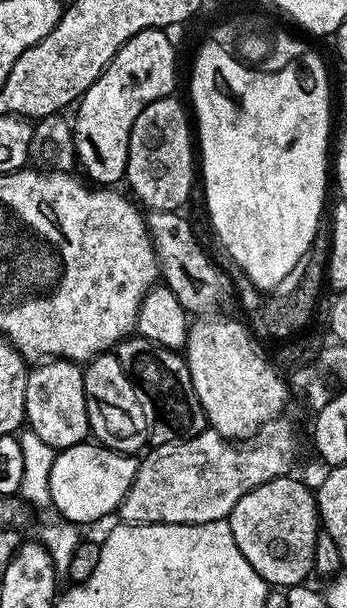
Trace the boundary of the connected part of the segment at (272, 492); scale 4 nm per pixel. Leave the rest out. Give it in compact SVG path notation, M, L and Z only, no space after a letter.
M292 474L279 476L242 494L232 513L226 517L230 534L234 534L234 542L238 542L238 550L242 550L246 562L250 562L254 570L258 570L258 574L265 582L280 590L303 585L308 580L307 576L313 575L314 546L322 531L313 489L308 489L302 481L295 480L294 477Z

